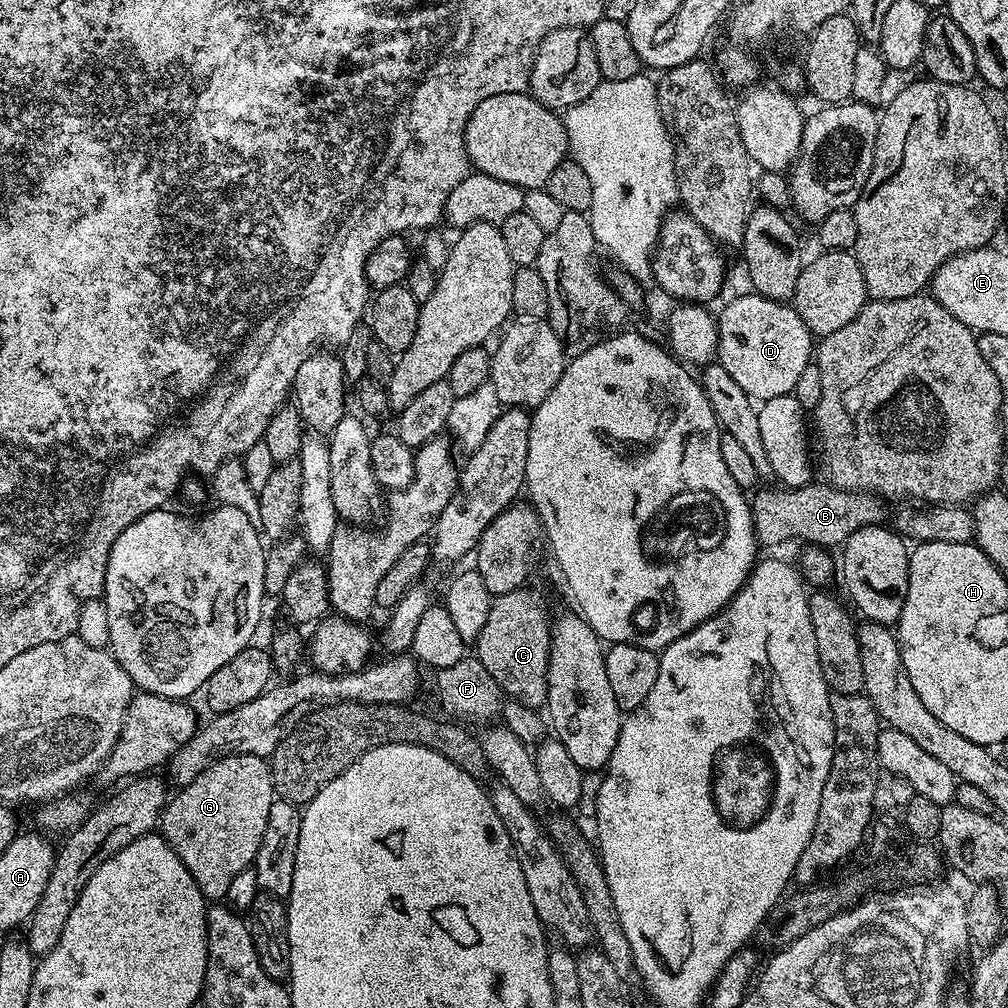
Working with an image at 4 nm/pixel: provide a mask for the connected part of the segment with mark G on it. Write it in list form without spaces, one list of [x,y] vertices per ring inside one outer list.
[[[223,756],[177,792],[180,793],[169,799],[160,814],[159,835],[172,847],[174,854],[182,858],[194,882],[198,882],[198,890],[202,890],[205,901],[223,901],[230,890],[230,881],[242,874],[242,870],[255,865],[258,846],[262,846],[262,834],[266,834],[266,818],[270,818],[274,799],[269,761],[263,756]]]

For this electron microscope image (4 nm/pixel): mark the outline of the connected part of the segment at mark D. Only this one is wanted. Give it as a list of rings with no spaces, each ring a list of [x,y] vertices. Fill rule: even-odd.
[[[747,295],[734,297],[720,314],[718,312],[715,359],[753,401],[791,396],[802,370],[813,363],[813,334],[791,303]]]

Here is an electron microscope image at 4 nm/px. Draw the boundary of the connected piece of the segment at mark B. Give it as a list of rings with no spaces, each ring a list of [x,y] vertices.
[[[811,482],[801,488],[768,487],[772,486],[761,487],[755,493],[757,496],[753,495],[750,500],[756,543],[763,547],[765,544],[772,548],[775,544],[784,544],[797,536],[800,540],[808,540],[804,542],[809,545],[832,550],[835,544],[836,547],[844,545],[850,534],[858,529],[885,523],[885,501],[874,492],[847,492],[827,482]]]

